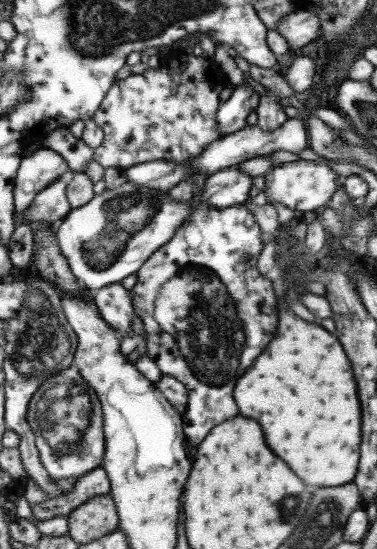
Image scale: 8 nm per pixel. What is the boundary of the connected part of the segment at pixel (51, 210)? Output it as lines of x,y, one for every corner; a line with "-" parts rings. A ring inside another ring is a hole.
70,175
59,177
51,186
45,187
36,197
33,207
22,213
25,221
48,222
58,225
73,211
70,205
67,189

